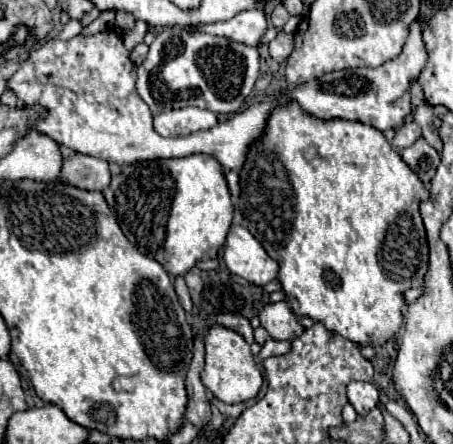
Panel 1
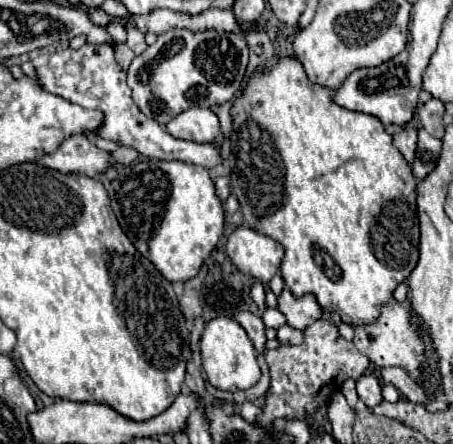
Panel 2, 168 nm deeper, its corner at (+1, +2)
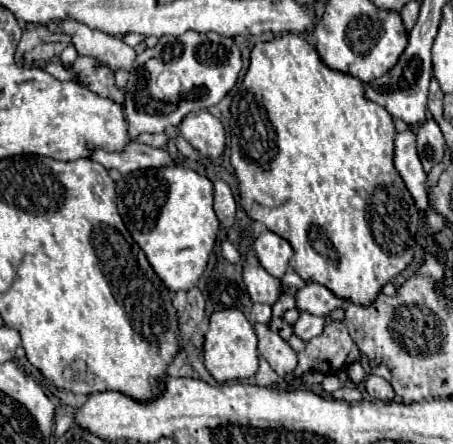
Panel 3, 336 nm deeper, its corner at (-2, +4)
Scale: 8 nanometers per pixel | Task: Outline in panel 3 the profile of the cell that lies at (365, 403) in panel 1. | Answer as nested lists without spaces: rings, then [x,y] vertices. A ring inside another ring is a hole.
[[[370,375],[368,381],[366,381],[366,391],[372,399],[380,399],[380,401],[392,401],[394,399],[394,389],[392,385],[378,377],[378,375]]]

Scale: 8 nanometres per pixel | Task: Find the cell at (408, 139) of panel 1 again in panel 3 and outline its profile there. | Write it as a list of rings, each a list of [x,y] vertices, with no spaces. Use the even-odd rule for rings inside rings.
[[[408,129],[404,133],[396,135],[396,149],[394,149],[394,167],[404,179],[410,195],[414,197],[414,203],[418,209],[428,207],[428,193],[426,193],[426,173],[420,165],[418,153],[416,153],[416,137]]]

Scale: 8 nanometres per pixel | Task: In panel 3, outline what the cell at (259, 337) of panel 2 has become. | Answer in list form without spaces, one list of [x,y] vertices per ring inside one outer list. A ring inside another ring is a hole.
[[[254,325],[254,329],[258,335],[258,351],[270,363],[270,367],[278,375],[292,373],[298,365],[296,351],[280,335],[272,333],[268,325]]]

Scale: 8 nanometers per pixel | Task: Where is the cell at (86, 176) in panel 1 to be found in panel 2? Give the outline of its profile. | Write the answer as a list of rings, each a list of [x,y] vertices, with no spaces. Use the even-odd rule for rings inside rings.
[[[119,147],[119,149],[111,151],[113,163],[119,163],[119,165],[131,165],[137,157],[139,157],[139,153],[135,149],[129,149],[129,147]]]

